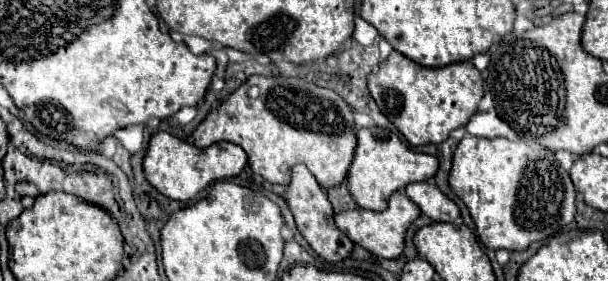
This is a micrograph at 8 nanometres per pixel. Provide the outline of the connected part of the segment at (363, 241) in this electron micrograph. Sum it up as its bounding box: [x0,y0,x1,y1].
[334,192,420,258]

